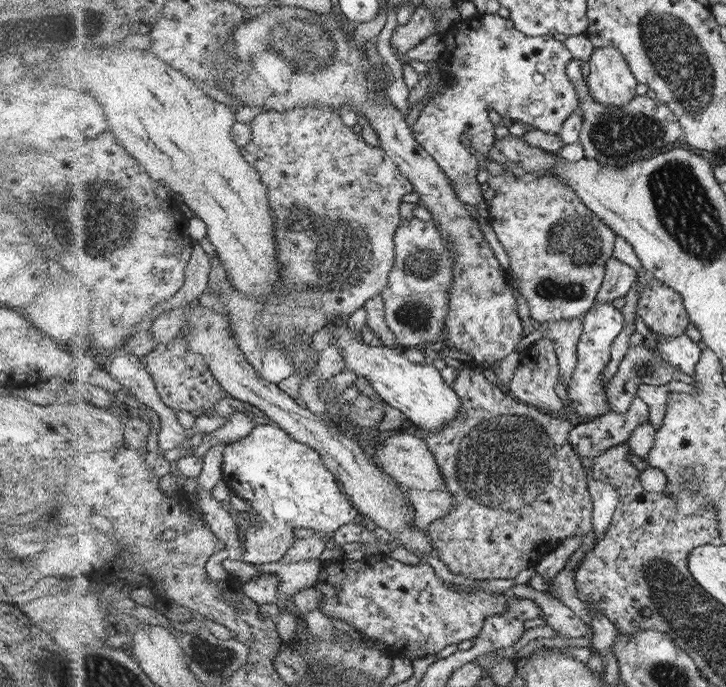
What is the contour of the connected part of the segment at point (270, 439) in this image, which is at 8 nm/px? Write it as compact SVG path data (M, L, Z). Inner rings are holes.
M264 421L242 440L221 443L225 446L222 478L261 516L261 520L252 517L244 522L245 562L252 565L283 562L297 540L298 528L333 533L359 513L336 477L323 465L322 455L313 446L298 442L273 421Z

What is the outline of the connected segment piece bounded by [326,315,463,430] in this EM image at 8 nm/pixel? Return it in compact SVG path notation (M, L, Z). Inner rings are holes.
M332 315L326 323L327 326L332 326L331 344L345 350L345 369L354 371L357 378L365 376L370 380L379 398L406 414L413 429L418 427L423 430L442 429L451 422L451 419L457 418L463 404L457 392L442 379L440 371L433 364L410 362L396 346L363 345L361 337L356 337L359 331L348 326L348 319L349 317L344 315Z

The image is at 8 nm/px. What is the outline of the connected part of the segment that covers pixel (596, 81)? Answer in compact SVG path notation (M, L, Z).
M596 46L588 61L590 73L585 81L596 102L605 106L625 106L636 96L636 79L622 53L613 46Z

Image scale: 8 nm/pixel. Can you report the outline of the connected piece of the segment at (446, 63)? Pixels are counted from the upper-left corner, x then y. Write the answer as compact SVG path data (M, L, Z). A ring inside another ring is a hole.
M497 13L480 15L475 18L470 18L469 20L456 21L444 34L442 34L443 41L445 42L445 50L440 56L442 62L442 75L446 80L446 87L443 91L433 95L431 99L428 100L428 104L422 109L420 115L415 124L411 126L413 135L416 137L418 142L421 143L422 148L426 149L426 152L430 152L433 159L441 165L442 172L446 173L446 178L450 180L450 186L456 192L458 198L465 204L478 205L481 202L487 202L481 190L481 186L477 183L476 176L478 171L476 168L484 166L483 162L487 162L487 154L491 149L490 146L494 144L494 127L492 122L488 120L488 110L496 110L500 116L508 116L512 121L523 122L527 124L528 127L543 130L548 134L558 134L561 128L565 124L565 120L569 118L570 115L576 111L576 106L579 106L579 98L576 98L575 84L569 79L566 72L567 64L572 60L568 48L564 46L564 42L558 42L552 38L551 34L545 34L544 36L526 36L522 34L519 30L516 30L512 19L502 18Z

